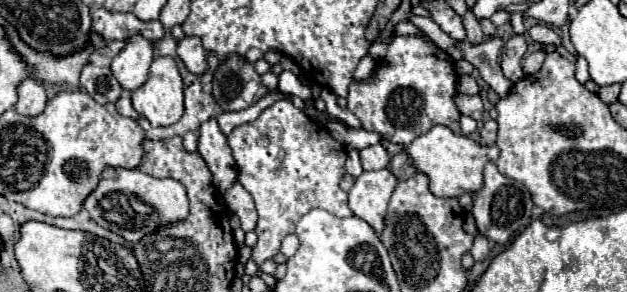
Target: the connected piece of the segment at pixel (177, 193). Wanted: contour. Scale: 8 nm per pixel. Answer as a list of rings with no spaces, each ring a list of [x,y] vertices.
[[[106,167],[100,175],[98,187],[86,197],[84,209],[92,221],[112,233],[124,237],[128,243],[136,243],[148,231],[188,215],[188,197],[184,185],[174,179],[156,179],[138,169]]]

